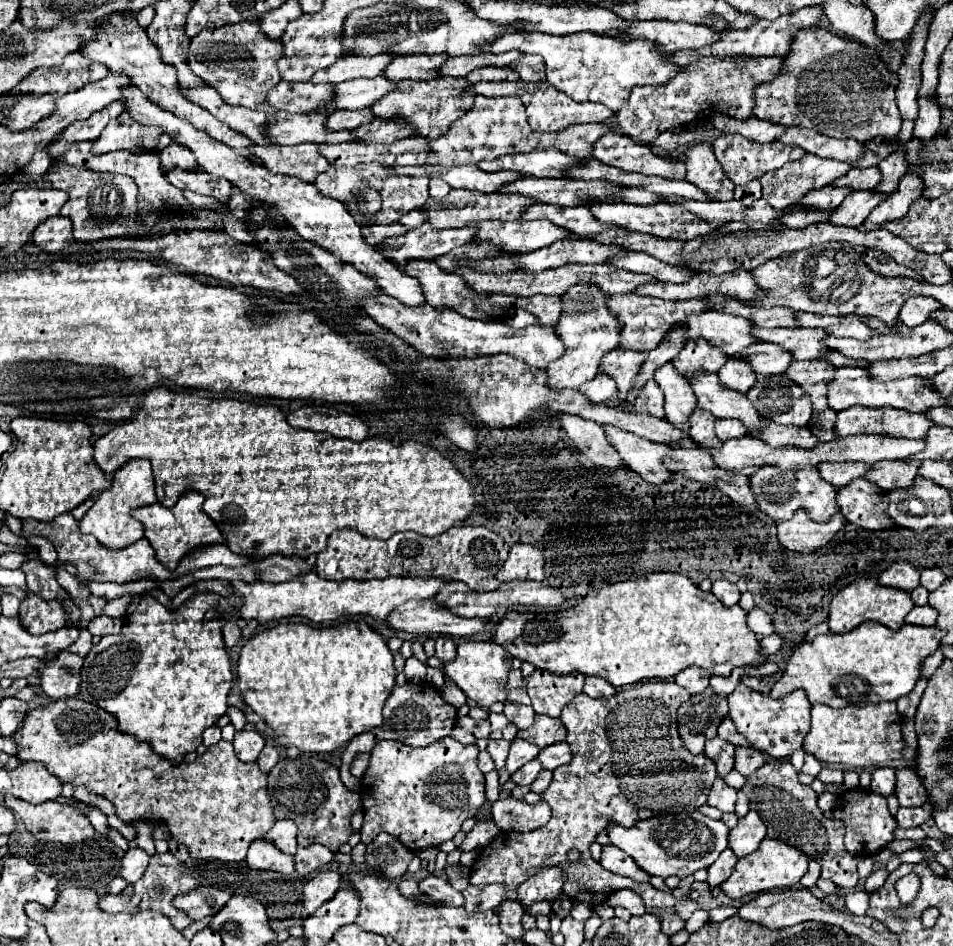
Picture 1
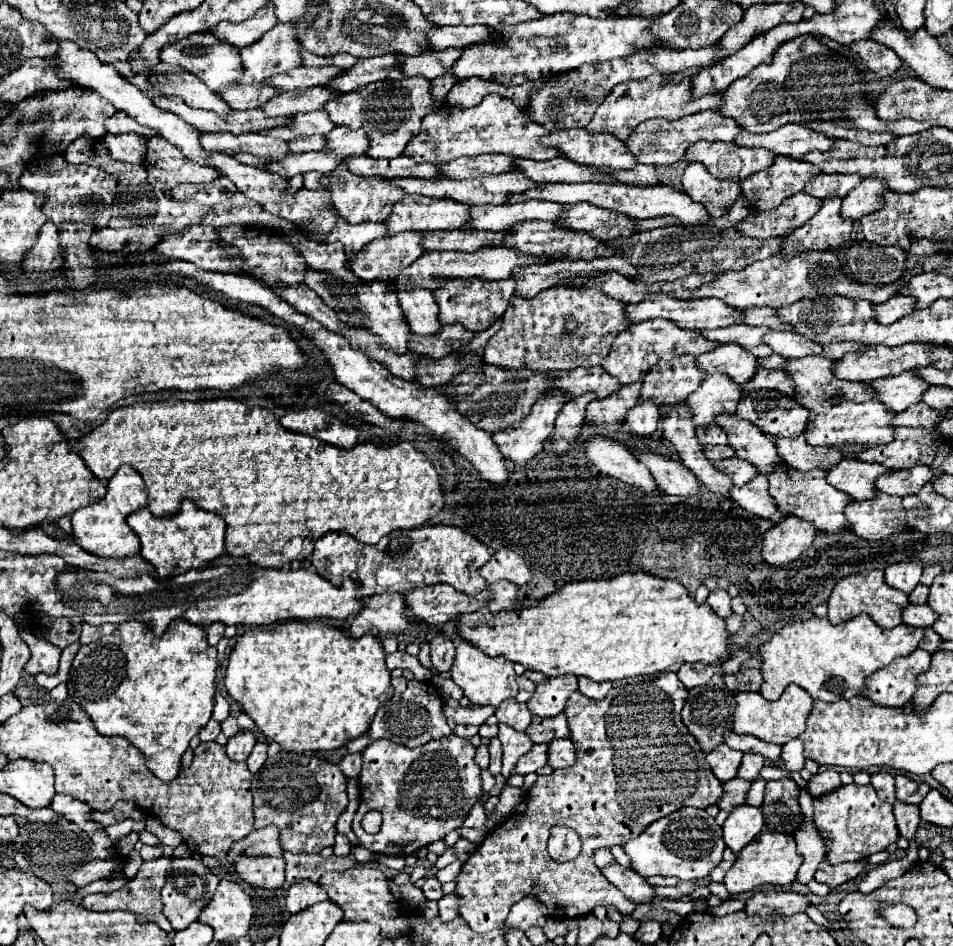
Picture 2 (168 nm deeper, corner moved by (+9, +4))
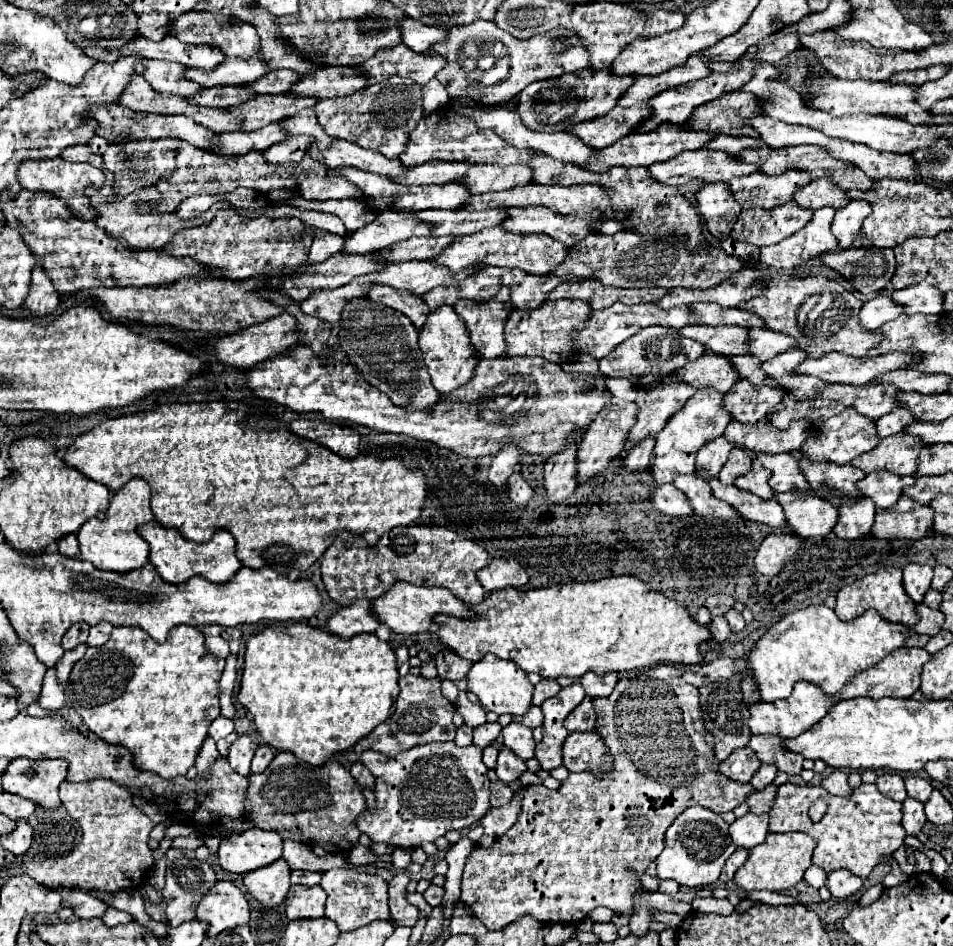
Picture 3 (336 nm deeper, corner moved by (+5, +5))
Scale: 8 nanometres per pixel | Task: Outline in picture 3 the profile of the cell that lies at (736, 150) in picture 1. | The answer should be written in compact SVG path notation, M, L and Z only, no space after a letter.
M701 148L693 152L681 152L681 156L653 164L649 170L651 176L663 184L683 186L691 178L701 178L705 182L729 182L735 176L753 174L757 166L743 162L739 156L729 156L723 150Z

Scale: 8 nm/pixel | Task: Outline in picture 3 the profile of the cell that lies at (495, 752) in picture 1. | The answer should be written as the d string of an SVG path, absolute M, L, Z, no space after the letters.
M503 746L499 750L499 760L497 760L495 772L497 772L497 776L499 776L501 782L507 782L507 784L515 782L519 778L519 774L525 772L525 768L527 768L525 762L521 758L517 758L507 746Z

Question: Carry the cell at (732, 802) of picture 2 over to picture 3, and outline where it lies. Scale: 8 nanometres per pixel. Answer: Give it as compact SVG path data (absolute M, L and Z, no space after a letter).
M769 784L769 786L763 788L763 790L755 790L755 792L751 792L751 794L745 798L745 804L751 808L753 814L769 812L771 802L773 802L773 792L775 792L775 786Z

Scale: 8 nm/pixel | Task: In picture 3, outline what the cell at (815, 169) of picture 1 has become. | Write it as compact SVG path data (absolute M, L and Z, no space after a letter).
M787 170L779 176L767 176L765 172L753 172L749 176L739 176L729 182L733 194L743 208L759 206L773 208L793 200L793 194L811 182L805 170Z

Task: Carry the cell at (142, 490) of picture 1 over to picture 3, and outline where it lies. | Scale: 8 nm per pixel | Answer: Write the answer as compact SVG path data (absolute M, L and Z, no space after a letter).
M137 476L131 478L121 490L117 490L111 498L111 506L109 506L105 518L103 520L91 518L79 528L77 538L79 538L81 558L91 562L93 566L97 566L101 570L129 572L129 570L141 568L147 562L149 546L137 534L137 526L145 524L153 518L151 508L149 508L149 498L151 498L149 484Z

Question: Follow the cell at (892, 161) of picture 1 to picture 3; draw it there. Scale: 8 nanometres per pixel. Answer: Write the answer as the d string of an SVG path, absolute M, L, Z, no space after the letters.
M865 200L849 202L845 208L839 208L831 226L833 236L839 240L839 248L849 248L857 238L865 216L869 216L871 206Z

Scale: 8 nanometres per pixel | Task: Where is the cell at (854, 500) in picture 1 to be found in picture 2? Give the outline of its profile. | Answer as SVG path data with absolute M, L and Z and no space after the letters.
M881 491L877 493L877 499L849 503L845 507L845 515L851 529L859 537L871 541L887 539L889 535L907 529L901 497L891 497Z

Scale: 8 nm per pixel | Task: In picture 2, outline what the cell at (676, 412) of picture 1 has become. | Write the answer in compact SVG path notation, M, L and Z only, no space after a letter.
M685 403L677 405L675 409L669 407L663 417L659 419L659 431L665 439L673 443L677 449L683 465L711 491L725 499L729 499L729 489L733 487L733 481L717 471L711 461L705 457L701 443L697 443L695 437L695 425L691 421L689 407Z

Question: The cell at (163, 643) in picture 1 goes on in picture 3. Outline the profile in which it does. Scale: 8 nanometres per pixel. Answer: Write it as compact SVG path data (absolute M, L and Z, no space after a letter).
M175 626L169 636L167 636L167 642L165 644L159 644L155 642L153 638L149 638L149 634L141 628L113 628L111 632L111 638L103 644L103 646L97 646L97 648L87 648L85 656L73 666L71 670L71 676L69 676L69 682L67 682L67 690L69 690L69 696L67 696L67 702L69 706L73 706L77 710L77 714L83 718L83 722L87 724L87 728L97 734L101 740L109 742L109 744L121 744L121 746L127 746L129 752L133 754L135 762L137 762L137 768L139 770L149 770L149 772L155 772L159 774L161 778L175 778L175 776L185 776L187 770L195 764L195 756L207 736L207 728L209 724L219 716L219 678L221 678L221 672L223 672L223 666L225 666L225 660L223 658L217 658L215 654L211 654L207 648L205 648L205 636L199 628L195 626Z

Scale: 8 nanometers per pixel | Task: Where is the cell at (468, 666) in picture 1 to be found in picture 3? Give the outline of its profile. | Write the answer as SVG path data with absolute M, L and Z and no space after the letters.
M485 654L481 660L473 662L471 670L467 672L467 690L473 692L485 710L495 714L525 714L531 708L533 684L527 680L527 674L513 662L501 660L493 654Z

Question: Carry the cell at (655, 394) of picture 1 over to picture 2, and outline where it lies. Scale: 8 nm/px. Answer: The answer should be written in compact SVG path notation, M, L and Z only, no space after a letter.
M645 401L633 407L625 419L625 431L635 437L649 437L655 433L659 421L659 411L653 401Z

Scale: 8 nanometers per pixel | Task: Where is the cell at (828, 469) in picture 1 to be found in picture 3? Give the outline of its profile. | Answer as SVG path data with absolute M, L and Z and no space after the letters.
M877 470L867 474L855 486L863 496L871 498L877 508L891 508L891 504L897 502L897 496L901 496L903 488L913 484L913 480L915 476L897 476L889 470Z

